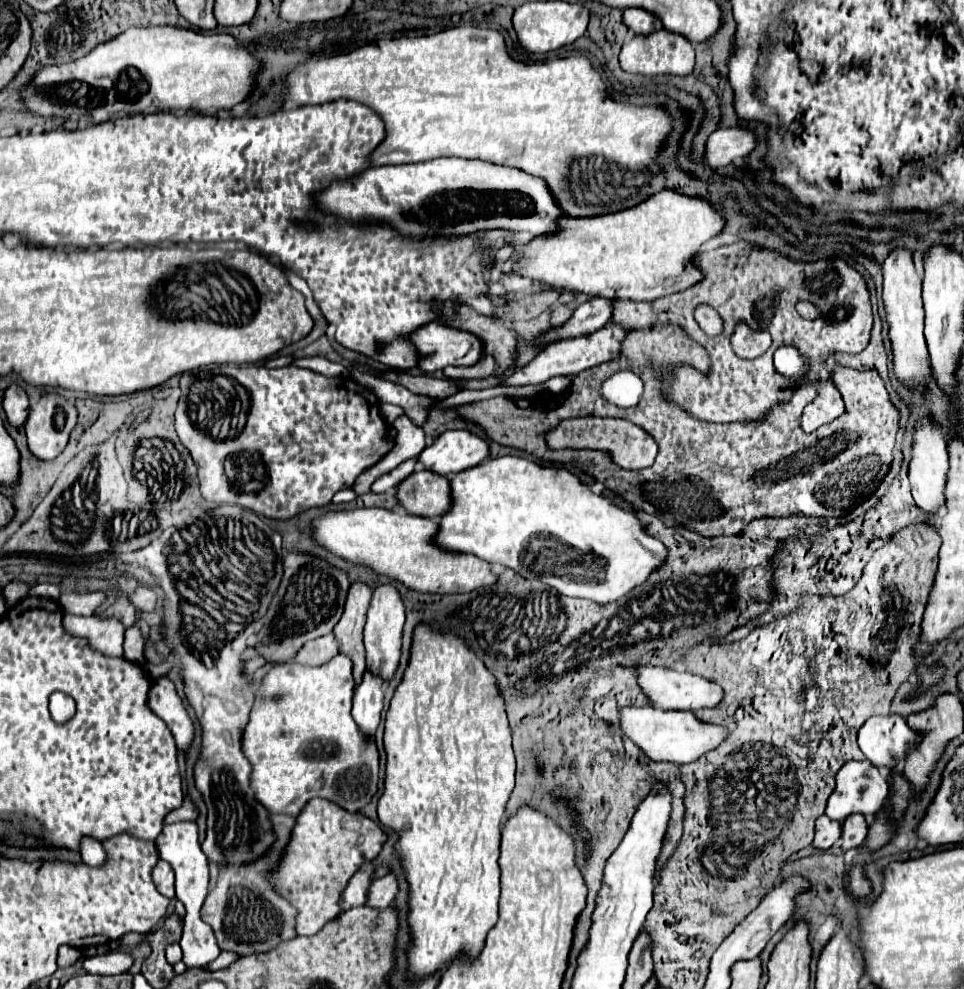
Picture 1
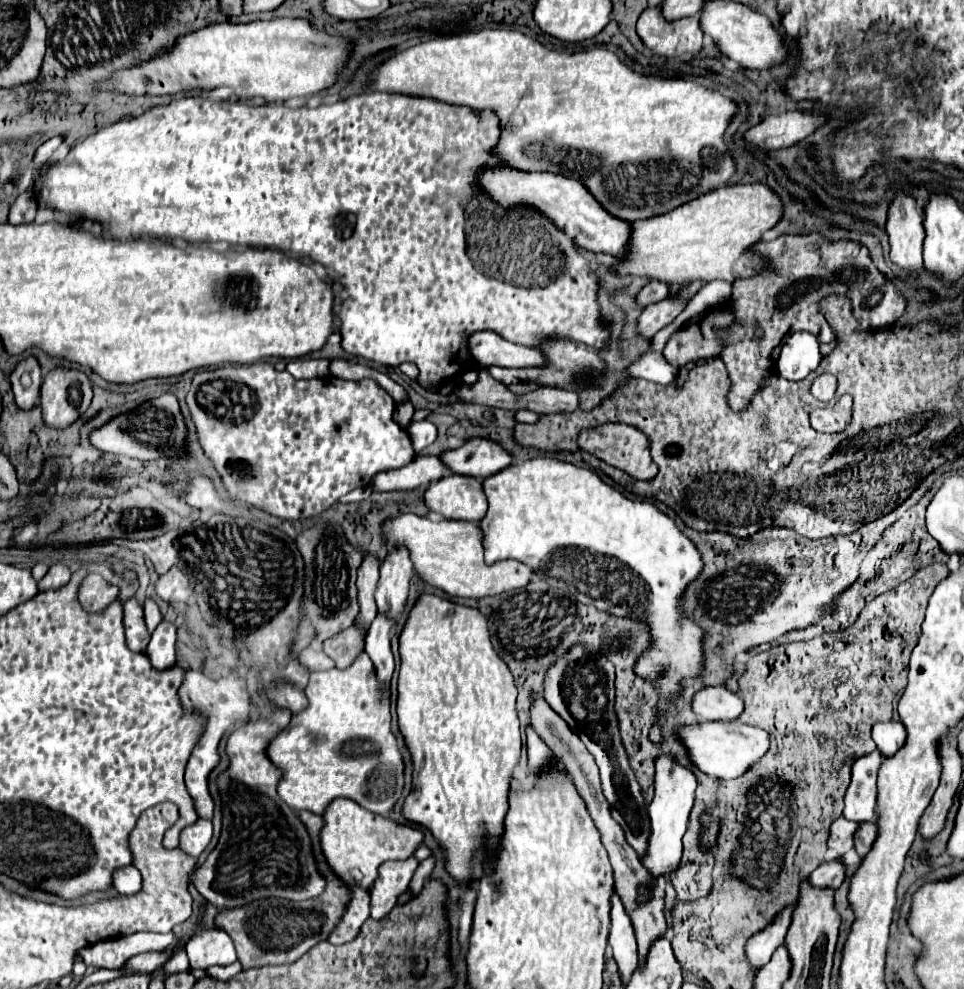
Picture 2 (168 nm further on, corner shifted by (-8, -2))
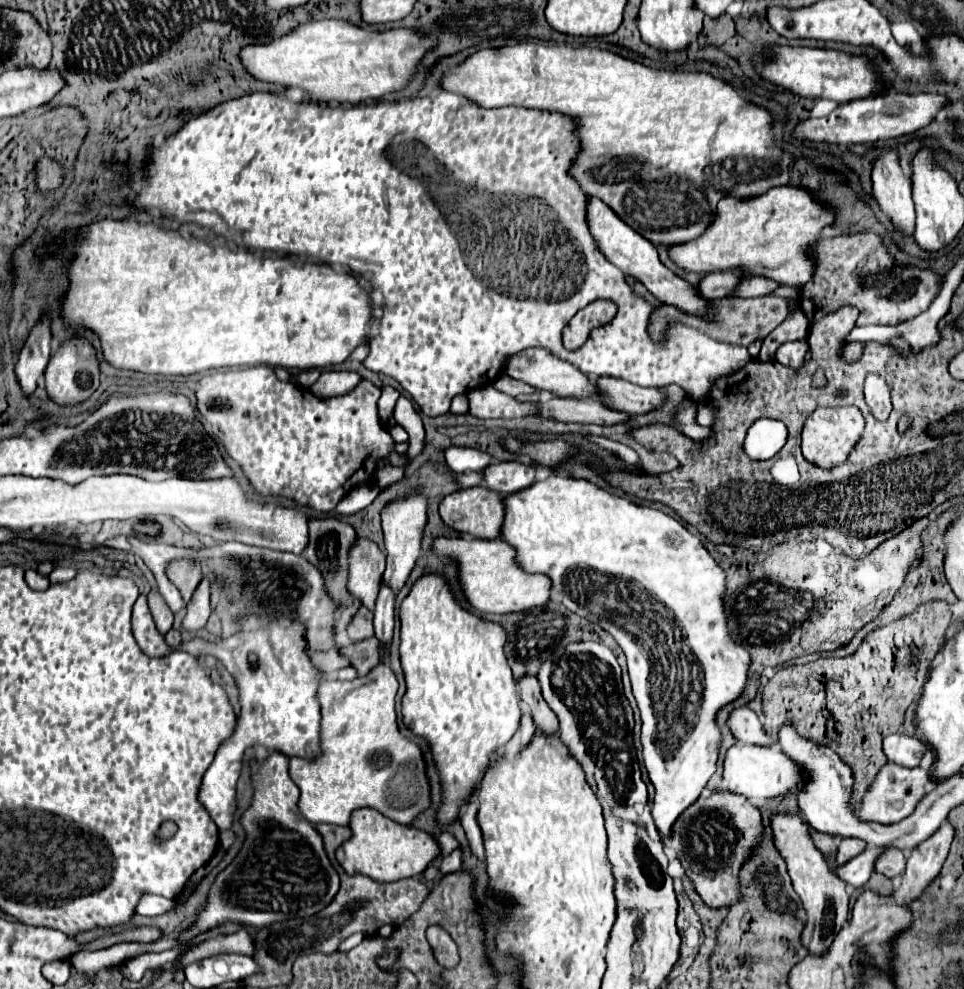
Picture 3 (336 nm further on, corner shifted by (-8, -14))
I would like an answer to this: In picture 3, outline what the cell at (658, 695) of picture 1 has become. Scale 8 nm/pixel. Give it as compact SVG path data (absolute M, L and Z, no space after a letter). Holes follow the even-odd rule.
M746 706L732 710L726 726L740 744L758 744L758 746L774 744L774 740L762 730L762 722L758 720L756 712L752 712Z

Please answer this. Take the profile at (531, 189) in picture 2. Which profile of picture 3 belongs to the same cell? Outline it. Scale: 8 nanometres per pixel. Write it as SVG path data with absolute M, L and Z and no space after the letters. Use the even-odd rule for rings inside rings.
M588 196L588 200L586 200L586 224L588 224L588 230L590 230L594 244L606 256L606 260L610 264L614 264L616 268L620 268L626 276L640 280L662 304L674 304L690 314L708 314L708 316L712 314L706 300L702 300L700 296L694 296L694 286L684 282L676 274L672 274L658 260L656 246L650 240L646 240L644 236L638 236L638 232L634 232L622 220L618 220L618 216L600 198Z

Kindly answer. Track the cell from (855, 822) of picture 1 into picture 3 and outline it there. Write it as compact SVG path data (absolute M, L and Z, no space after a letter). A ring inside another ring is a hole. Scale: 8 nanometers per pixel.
M886 848L876 864L874 864L874 870L888 876L888 878L898 878L904 874L904 866L906 866L906 860L902 856L902 852L898 848Z

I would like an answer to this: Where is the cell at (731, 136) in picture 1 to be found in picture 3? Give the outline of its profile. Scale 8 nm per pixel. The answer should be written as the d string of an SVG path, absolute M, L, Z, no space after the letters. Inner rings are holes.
M890 92L884 96L860 98L860 100L838 104L836 110L832 110L824 118L802 120L794 130L794 138L808 142L826 142L826 144L860 144L860 142L888 140L928 126L936 118L942 104L944 98L932 94L908 96L908 94Z

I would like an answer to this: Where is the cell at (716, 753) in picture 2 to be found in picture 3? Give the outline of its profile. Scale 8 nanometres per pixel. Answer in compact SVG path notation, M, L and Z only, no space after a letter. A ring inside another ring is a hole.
M734 744L726 752L722 778L728 786L728 792L744 796L754 804L764 804L774 796L782 796L782 794L788 794L790 790L798 790L802 782L800 774L802 774L800 768L792 760L788 760L788 756L780 748L776 748L776 744L774 746Z

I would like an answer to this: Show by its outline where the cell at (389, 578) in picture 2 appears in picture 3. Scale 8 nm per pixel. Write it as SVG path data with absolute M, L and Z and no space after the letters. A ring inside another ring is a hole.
M412 494L406 500L396 500L394 504L382 510L382 528L386 542L386 572L382 582L394 592L402 590L420 552L420 538L426 524L426 498L420 494Z

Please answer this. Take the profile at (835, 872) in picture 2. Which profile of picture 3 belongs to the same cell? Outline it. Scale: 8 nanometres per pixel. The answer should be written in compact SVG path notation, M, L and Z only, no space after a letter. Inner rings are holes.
M866 848L862 854L846 862L844 866L832 868L832 872L850 888L862 888L874 870L874 860L878 858L878 852L882 852L882 848Z

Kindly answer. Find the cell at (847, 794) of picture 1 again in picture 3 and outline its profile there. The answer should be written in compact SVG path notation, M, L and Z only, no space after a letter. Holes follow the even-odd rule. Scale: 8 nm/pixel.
M884 764L876 778L872 780L862 806L858 810L858 818L862 822L878 822L878 824L894 824L900 822L902 818L910 816L916 808L916 804L922 800L926 794L926 782L928 782L928 772L922 768L904 768L898 764Z

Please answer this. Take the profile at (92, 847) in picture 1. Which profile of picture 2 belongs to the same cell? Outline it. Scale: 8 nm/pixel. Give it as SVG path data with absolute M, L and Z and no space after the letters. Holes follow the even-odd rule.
M136 866L118 868L114 872L114 886L120 894L134 894L142 890L142 876Z

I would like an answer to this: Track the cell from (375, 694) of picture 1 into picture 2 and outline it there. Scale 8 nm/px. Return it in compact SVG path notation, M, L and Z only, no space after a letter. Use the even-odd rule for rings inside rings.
M378 614L374 618L374 624L370 624L368 628L368 636L366 636L366 652L374 662L374 668L378 672L378 678L382 682L388 682L392 678L394 672L394 656L390 650L390 628L392 628L392 620L384 614Z

